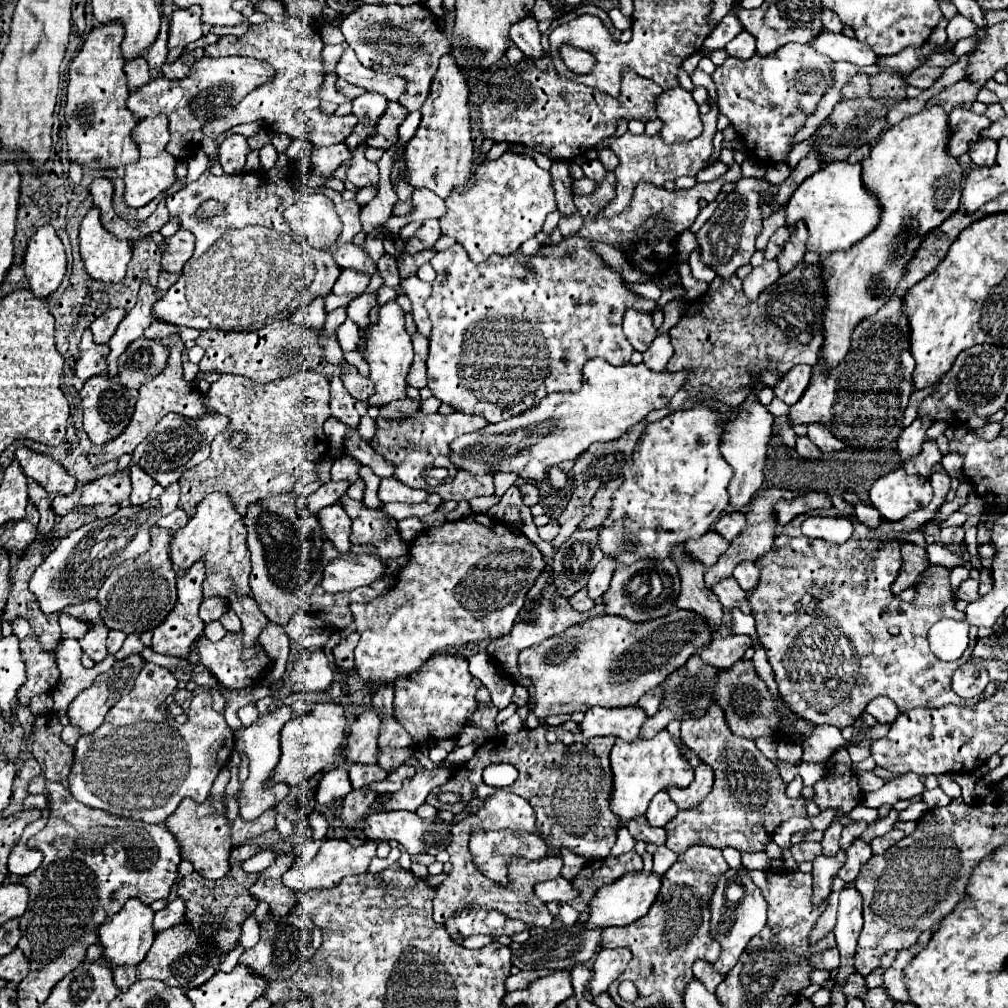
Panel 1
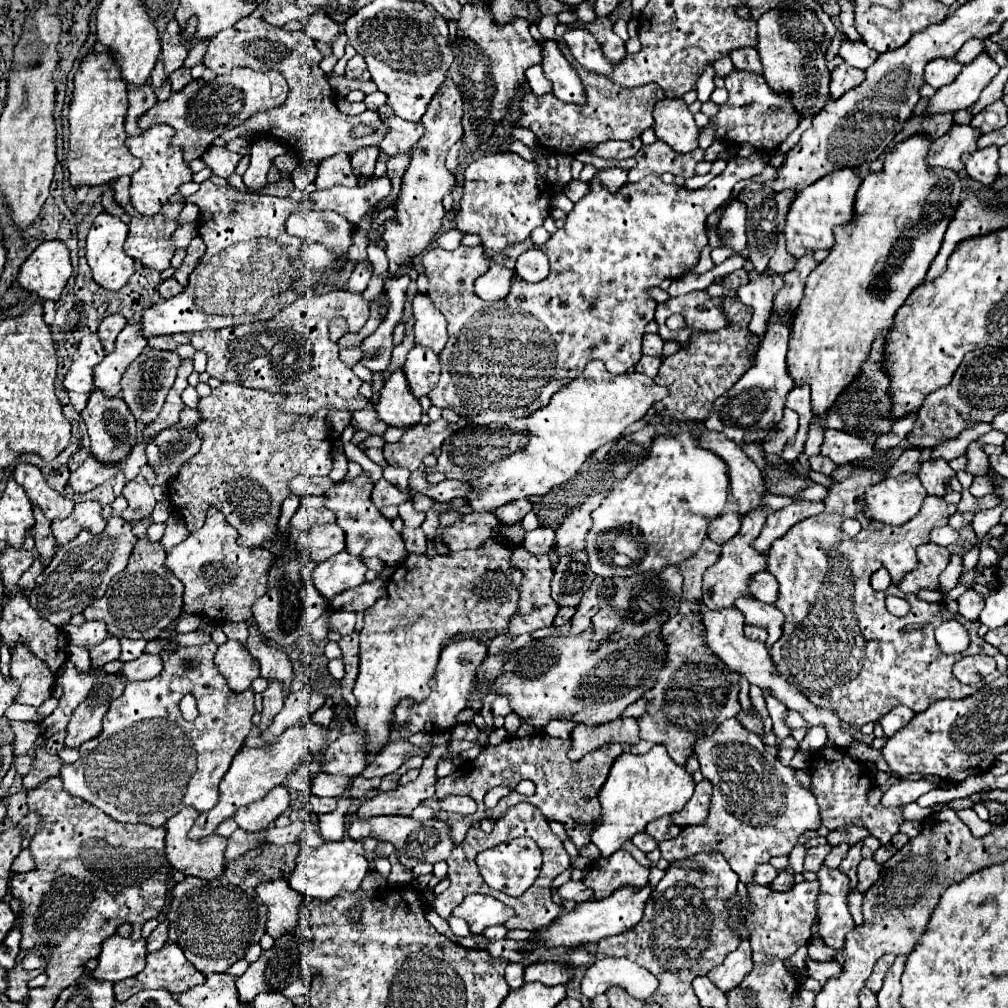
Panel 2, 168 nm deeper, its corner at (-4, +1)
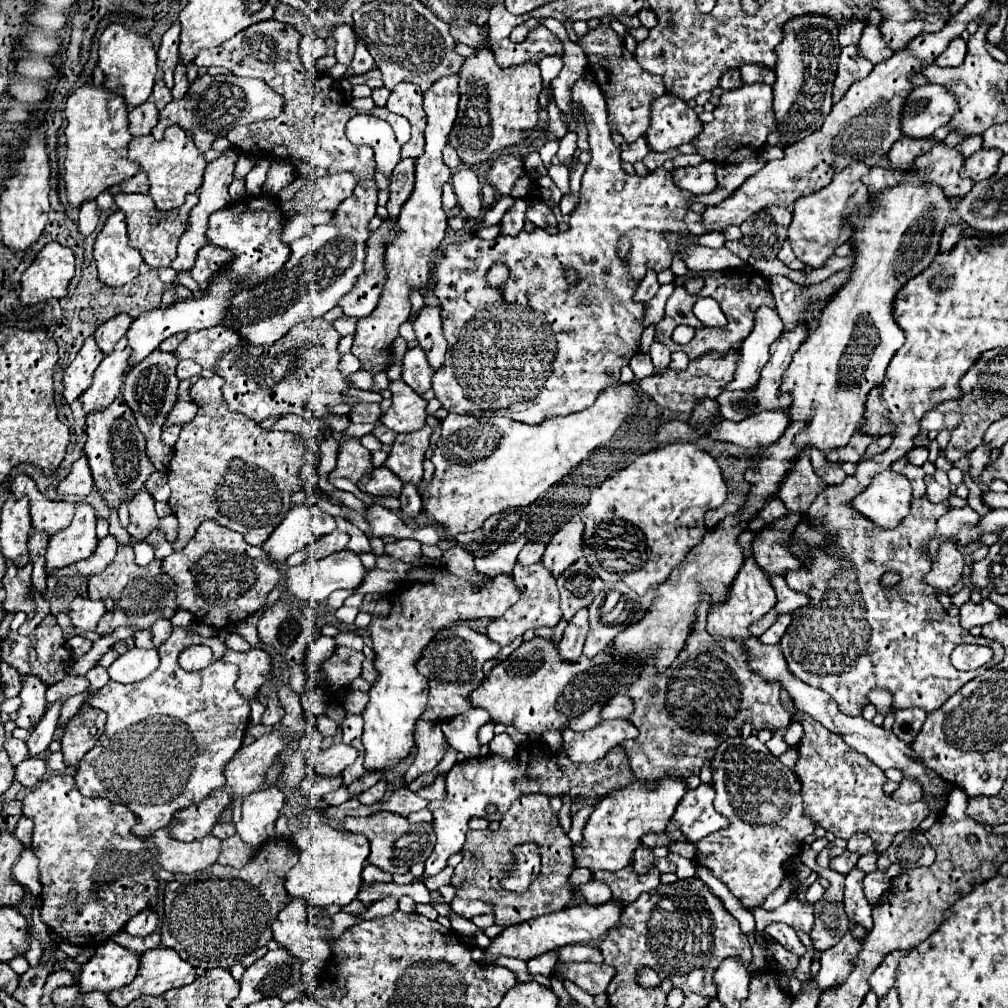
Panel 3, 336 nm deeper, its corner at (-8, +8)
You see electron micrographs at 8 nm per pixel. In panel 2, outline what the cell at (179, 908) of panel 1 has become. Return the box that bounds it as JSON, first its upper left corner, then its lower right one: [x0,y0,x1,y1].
[146,920,170,952]

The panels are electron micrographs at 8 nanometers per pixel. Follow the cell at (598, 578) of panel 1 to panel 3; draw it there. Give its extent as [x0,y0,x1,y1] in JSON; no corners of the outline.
[558,609,588,663]

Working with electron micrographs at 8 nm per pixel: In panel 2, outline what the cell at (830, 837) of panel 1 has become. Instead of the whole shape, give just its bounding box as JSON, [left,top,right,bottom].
[824,844,848,868]

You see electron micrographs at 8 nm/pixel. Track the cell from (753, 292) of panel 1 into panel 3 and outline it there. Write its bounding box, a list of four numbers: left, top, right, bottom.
[724,307,782,391]

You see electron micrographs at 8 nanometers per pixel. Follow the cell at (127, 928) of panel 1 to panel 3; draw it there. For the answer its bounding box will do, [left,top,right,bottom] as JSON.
[76,941,140,993]

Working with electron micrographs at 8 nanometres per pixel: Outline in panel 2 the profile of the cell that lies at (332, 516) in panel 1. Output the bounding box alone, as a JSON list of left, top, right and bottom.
[302,524,344,562]

